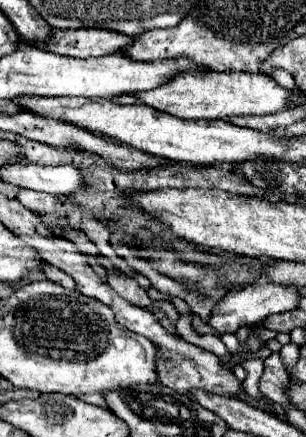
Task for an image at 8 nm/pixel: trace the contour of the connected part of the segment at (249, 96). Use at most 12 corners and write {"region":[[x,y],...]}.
{"region":[[181,72],[133,96],[191,120],[271,114],[287,90],[251,72]]}

